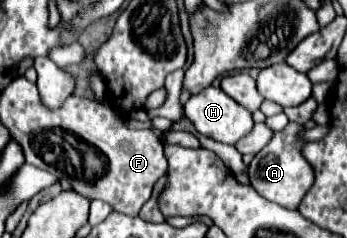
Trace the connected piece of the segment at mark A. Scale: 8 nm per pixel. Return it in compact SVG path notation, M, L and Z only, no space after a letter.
M289 122L287 128L275 132L273 140L259 154L255 154L249 164L249 184L263 198L277 202L283 208L297 208L315 182L315 170L311 170L311 164L307 164L307 158L303 156L303 144L307 144L307 140L301 138L301 132L305 132L303 124Z

